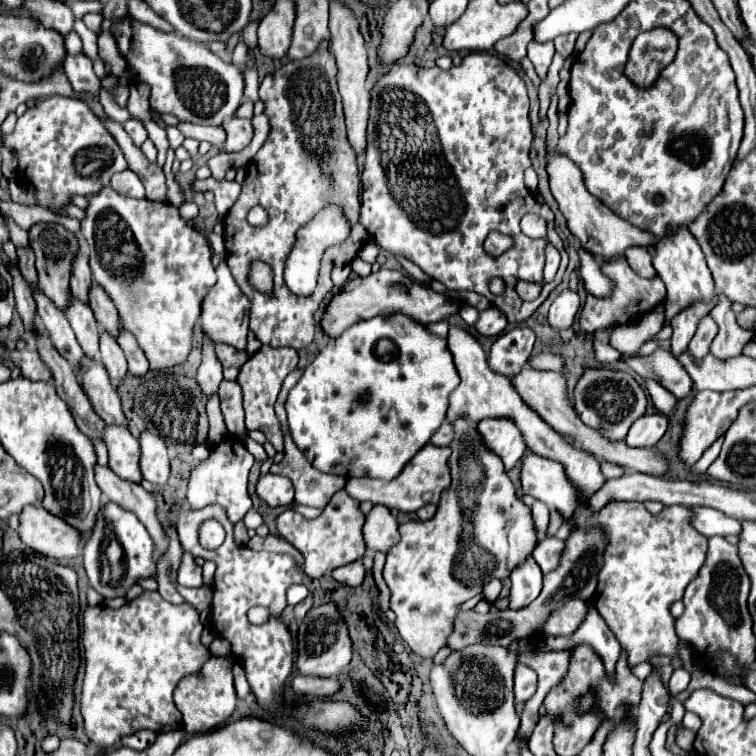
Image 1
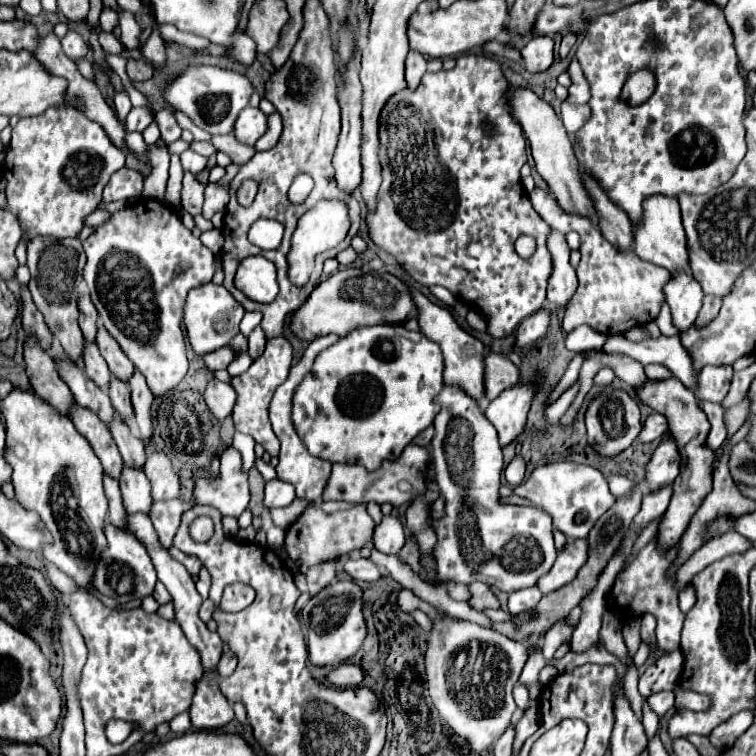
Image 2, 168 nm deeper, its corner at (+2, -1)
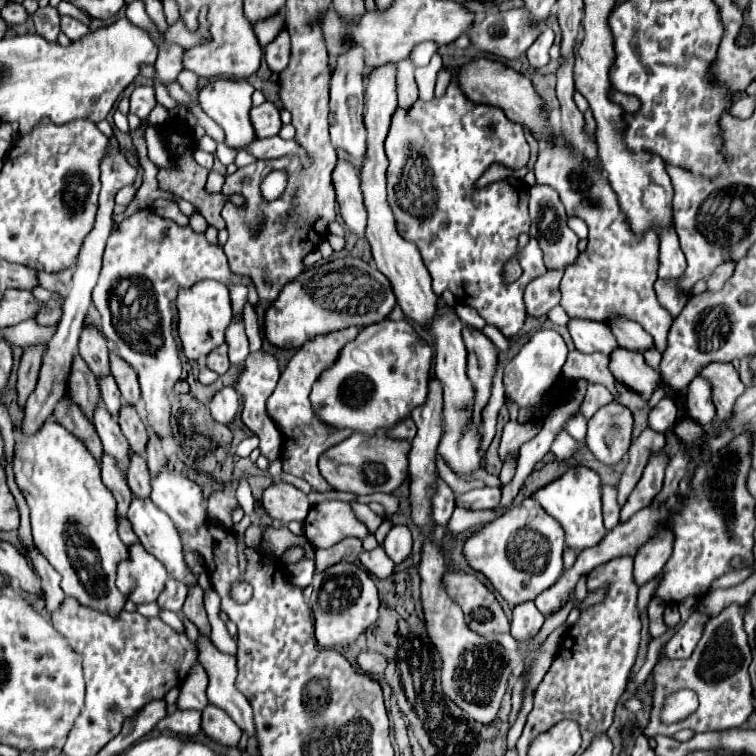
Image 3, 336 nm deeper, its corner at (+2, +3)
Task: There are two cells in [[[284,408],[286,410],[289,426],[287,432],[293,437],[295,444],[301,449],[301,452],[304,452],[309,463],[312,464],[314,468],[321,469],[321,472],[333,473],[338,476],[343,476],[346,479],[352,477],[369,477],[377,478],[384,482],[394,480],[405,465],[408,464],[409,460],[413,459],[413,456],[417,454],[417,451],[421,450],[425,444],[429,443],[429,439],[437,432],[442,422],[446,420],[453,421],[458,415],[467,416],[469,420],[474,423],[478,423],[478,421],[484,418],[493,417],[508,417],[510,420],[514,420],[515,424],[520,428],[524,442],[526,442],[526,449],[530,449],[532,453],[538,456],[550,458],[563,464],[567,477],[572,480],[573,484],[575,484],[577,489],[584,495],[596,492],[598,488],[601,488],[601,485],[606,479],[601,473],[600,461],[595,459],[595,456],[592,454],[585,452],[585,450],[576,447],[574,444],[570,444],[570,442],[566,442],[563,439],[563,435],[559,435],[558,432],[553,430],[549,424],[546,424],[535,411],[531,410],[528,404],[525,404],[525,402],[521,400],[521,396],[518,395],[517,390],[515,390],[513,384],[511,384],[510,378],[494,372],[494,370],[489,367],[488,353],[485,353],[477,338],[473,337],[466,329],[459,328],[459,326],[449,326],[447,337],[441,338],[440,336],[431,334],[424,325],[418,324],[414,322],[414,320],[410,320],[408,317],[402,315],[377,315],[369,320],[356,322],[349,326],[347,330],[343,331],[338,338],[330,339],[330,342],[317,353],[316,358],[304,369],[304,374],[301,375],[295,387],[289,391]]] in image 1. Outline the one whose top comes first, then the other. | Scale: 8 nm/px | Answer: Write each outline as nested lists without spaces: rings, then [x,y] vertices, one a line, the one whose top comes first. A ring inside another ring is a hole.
[[[377,315],[369,320],[352,324],[341,333],[341,336],[330,339],[330,342],[317,353],[311,364],[304,369],[304,374],[301,375],[295,387],[289,391],[287,401],[284,404],[289,426],[287,432],[293,437],[295,444],[301,449],[301,452],[304,452],[309,463],[314,468],[321,469],[321,472],[333,473],[346,479],[369,477],[388,482],[394,480],[399,475],[409,460],[413,459],[413,456],[417,454],[417,451],[429,443],[429,439],[437,432],[442,422],[447,420],[449,395],[454,388],[457,388],[458,384],[460,384],[460,376],[458,376],[455,363],[453,363],[453,357],[446,338],[431,334],[424,325],[418,324],[406,316]]]
[[[449,326],[446,339],[453,357],[453,363],[455,363],[458,376],[460,376],[460,384],[449,395],[446,414],[448,421],[455,420],[458,415],[467,416],[474,423],[478,423],[484,418],[508,417],[510,420],[514,420],[520,428],[521,435],[526,442],[526,449],[530,449],[532,453],[538,456],[550,458],[563,464],[567,477],[572,480],[582,494],[589,495],[601,488],[606,478],[601,473],[600,461],[585,450],[566,442],[563,435],[559,435],[535,411],[531,410],[528,404],[521,400],[521,396],[518,395],[517,390],[511,384],[510,378],[494,372],[489,367],[488,353],[485,353],[477,338],[473,337],[464,328]]]

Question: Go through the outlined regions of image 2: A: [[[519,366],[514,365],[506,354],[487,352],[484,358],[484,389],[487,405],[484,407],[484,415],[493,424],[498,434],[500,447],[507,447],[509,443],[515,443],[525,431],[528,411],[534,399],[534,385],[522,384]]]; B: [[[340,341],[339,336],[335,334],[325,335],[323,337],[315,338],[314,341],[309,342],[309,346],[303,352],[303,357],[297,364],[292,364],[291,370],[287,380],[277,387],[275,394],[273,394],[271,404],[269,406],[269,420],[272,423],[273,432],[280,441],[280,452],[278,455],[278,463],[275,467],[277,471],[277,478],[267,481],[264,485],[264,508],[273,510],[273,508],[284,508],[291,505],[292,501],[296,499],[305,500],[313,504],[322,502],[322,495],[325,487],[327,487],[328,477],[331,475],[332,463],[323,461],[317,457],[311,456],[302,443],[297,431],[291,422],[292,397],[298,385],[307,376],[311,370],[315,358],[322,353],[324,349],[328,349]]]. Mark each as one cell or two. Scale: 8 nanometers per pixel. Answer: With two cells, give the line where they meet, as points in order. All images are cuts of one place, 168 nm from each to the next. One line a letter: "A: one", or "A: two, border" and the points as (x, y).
A: two, border (521, 384), (519, 383), (507, 388), (487, 403)
B: two, border (277, 478), (289, 482), (293, 486), (296, 497)

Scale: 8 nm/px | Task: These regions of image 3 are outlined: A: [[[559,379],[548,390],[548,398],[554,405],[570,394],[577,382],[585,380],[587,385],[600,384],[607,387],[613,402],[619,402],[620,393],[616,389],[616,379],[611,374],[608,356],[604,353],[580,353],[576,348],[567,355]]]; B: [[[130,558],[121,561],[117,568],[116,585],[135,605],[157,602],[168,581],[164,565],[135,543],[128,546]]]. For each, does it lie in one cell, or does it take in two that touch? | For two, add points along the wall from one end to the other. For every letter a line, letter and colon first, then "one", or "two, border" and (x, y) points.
A: one
B: one

